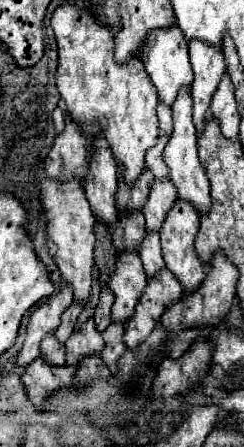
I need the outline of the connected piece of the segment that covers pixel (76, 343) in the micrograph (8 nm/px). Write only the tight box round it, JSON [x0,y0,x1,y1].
[64,320,104,368]

